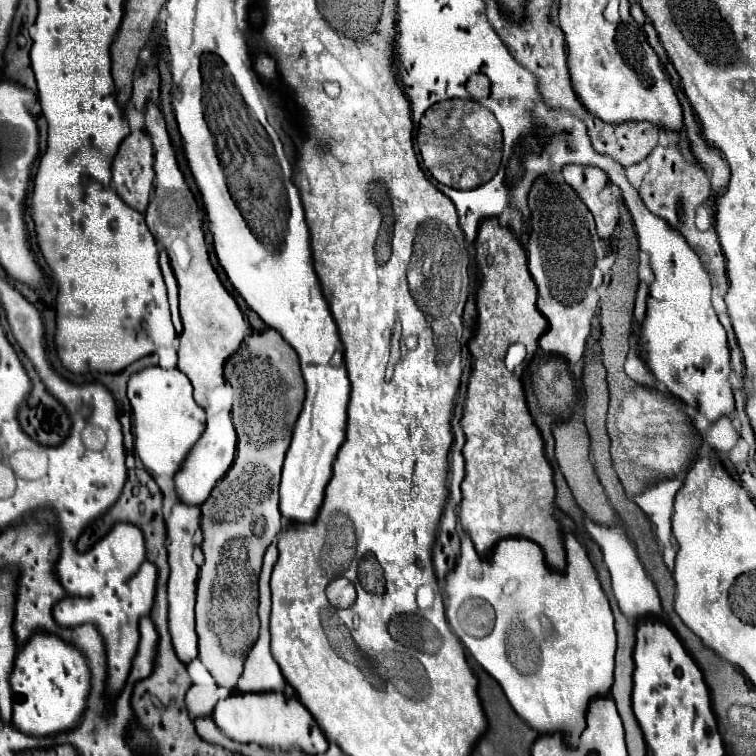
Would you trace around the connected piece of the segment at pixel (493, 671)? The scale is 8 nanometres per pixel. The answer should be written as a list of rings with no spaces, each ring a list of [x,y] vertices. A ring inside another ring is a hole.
[[[461,531],[461,549],[453,569],[445,577],[445,613],[453,633],[463,641],[475,661],[503,687],[509,703],[537,733],[565,731],[565,739],[573,745],[579,739],[581,729],[585,729],[585,713],[593,695],[607,695],[613,685],[613,663],[615,663],[615,619],[605,597],[593,563],[587,557],[587,551],[575,537],[575,533],[565,533],[565,551],[567,567],[565,573],[557,573],[545,565],[545,555],[539,545],[525,541],[521,537],[507,537],[497,541],[493,549],[481,557],[469,535]],[[479,597],[493,605],[497,621],[489,635],[471,637],[457,623],[457,609],[465,599]],[[539,617],[547,617],[551,623],[551,633],[545,635]]]

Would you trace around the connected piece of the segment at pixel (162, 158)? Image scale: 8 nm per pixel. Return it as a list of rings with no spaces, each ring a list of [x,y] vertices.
[[[147,101],[143,115],[145,115],[145,131],[151,137],[151,143],[155,149],[155,163],[153,163],[155,191],[145,211],[145,219],[147,219],[149,231],[155,235],[155,241],[159,241],[165,247],[173,275],[179,285],[179,311],[181,311],[181,321],[183,321],[183,333],[179,337],[177,367],[189,377],[195,389],[195,401],[201,407],[205,407],[207,387],[225,383],[223,365],[227,357],[239,349],[241,341],[247,335],[249,323],[245,321],[235,299],[227,293],[227,289],[219,281],[219,275],[209,261],[199,207],[177,165],[175,151],[171,147],[165,123],[161,121],[163,113],[159,105],[153,101]]]

